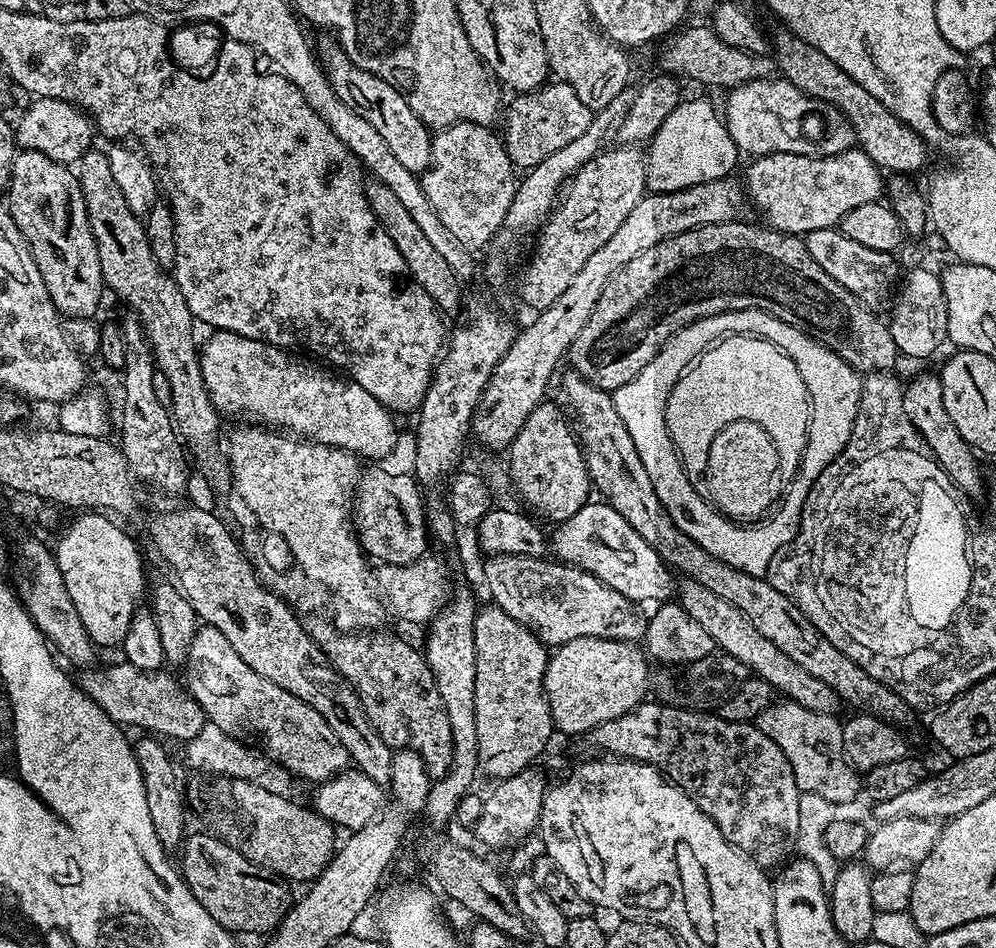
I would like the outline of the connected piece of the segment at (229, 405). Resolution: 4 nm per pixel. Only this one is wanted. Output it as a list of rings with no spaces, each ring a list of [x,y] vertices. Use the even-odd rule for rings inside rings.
[[[216,330],[212,334],[205,344],[203,342],[198,357],[209,400],[221,417],[237,416],[252,424],[273,424],[276,427],[273,429],[287,430],[305,441],[326,444],[329,448],[338,448],[357,457],[365,456],[368,462],[383,461],[380,460],[383,456],[388,456],[395,450],[396,424],[392,421],[395,420],[393,413],[379,404],[366,390],[362,390],[362,386],[355,382],[349,383],[347,379],[339,380],[308,360],[287,356],[280,346],[267,340],[225,330]]]

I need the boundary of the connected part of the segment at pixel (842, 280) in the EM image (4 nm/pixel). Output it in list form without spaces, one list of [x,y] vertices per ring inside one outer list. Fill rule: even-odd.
[[[839,227],[810,230],[803,237],[806,250],[810,250],[810,258],[830,274],[851,296],[856,296],[874,314],[880,314],[884,307],[891,305],[894,300],[896,280],[896,256],[890,252],[871,249],[862,246],[862,242],[854,242],[854,238],[846,238]],[[893,287],[893,290],[892,290]]]

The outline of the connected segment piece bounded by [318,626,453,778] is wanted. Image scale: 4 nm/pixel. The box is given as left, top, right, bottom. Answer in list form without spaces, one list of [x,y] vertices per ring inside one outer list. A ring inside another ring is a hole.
[[[376,626],[368,627],[364,633],[349,634],[349,636],[338,636],[336,632],[323,631],[318,643],[328,655],[333,668],[348,679],[348,683],[360,697],[365,718],[373,730],[381,736],[382,742],[392,746],[396,744],[396,736],[400,740],[408,736],[407,747],[424,760],[429,777],[446,775],[448,768],[453,767],[450,718],[446,718],[446,710],[442,706],[442,698],[434,682],[434,674],[423,655],[417,649],[415,652],[402,637],[395,636],[390,629],[376,628]]]

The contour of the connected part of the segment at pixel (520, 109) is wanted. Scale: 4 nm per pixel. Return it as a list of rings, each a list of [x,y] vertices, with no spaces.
[[[545,82],[530,92],[521,92],[511,98],[508,109],[504,108],[502,112],[502,139],[508,157],[517,169],[532,169],[550,154],[562,151],[591,125],[594,117],[593,109],[588,108],[586,102],[582,102],[582,98],[563,82]]]

